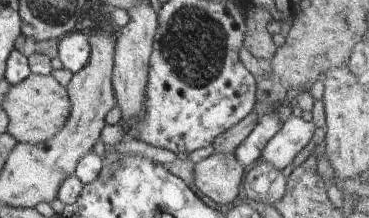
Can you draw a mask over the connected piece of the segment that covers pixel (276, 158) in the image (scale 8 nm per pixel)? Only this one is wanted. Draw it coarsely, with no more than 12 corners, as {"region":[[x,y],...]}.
{"region":[[291,115],[266,143],[260,164],[283,170],[311,144],[312,121]]}

